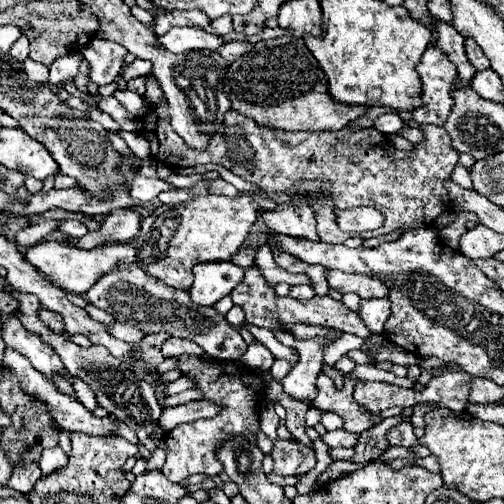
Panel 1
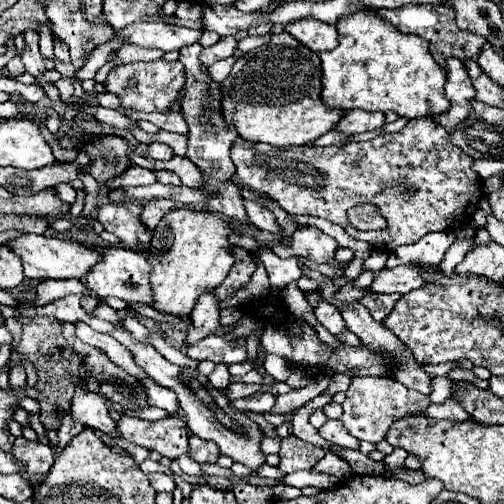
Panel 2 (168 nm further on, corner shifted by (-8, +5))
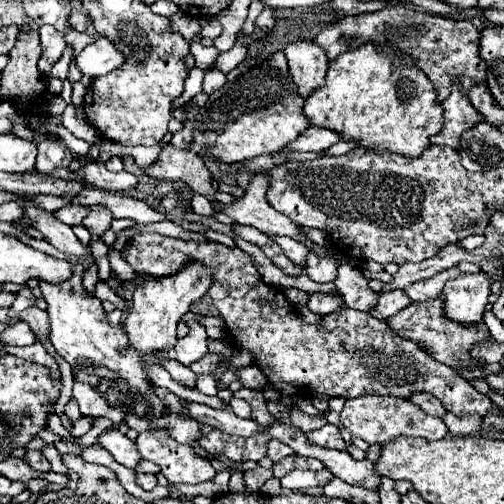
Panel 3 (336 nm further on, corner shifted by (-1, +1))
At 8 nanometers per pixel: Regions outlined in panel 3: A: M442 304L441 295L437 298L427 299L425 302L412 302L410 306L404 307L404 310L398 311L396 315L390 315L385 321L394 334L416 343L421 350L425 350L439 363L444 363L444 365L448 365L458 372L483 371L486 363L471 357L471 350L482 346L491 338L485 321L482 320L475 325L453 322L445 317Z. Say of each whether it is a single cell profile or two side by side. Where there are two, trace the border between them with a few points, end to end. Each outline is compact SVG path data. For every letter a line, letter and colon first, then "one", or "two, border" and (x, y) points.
A: one

